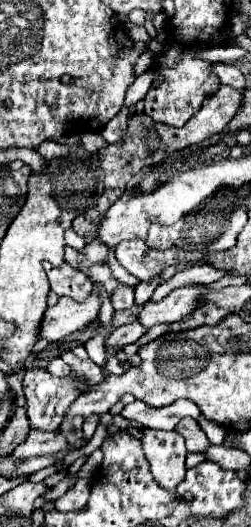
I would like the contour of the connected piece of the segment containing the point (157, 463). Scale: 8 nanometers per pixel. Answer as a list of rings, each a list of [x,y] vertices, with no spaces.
[[[144,428],[142,434],[142,450],[150,462],[154,480],[170,494],[176,494],[176,486],[186,474],[188,450],[184,438],[176,430]]]

